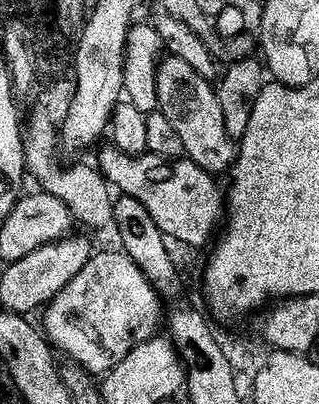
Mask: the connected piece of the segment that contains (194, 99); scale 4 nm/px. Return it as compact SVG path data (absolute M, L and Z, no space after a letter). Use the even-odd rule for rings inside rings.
M167 55L159 64L157 73L158 114L169 117L179 136L183 153L187 159L195 162L214 177L222 177L235 166L237 158L236 144L227 135L225 117L221 114L219 92L212 80L201 77L181 57Z

